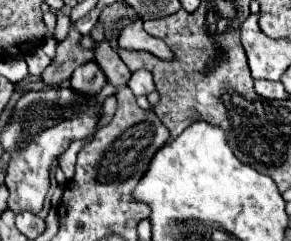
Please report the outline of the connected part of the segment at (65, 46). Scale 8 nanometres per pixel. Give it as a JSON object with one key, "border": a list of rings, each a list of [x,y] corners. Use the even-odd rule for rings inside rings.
{"border":[[[72,26],[70,32],[68,32],[68,36],[58,44],[54,62],[42,74],[42,80],[48,86],[62,84],[62,80],[66,80],[66,78],[72,76],[74,68],[78,68],[78,66],[82,66],[82,64],[86,64],[88,60],[94,58],[94,50],[82,48],[80,40],[82,40],[82,34],[76,32],[76,28]]]}

